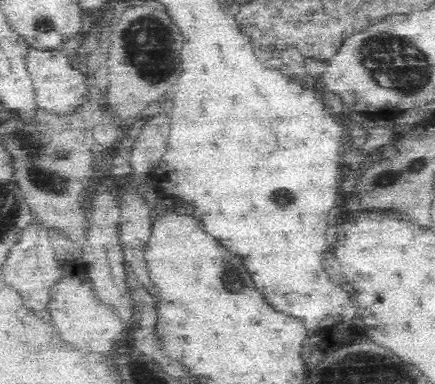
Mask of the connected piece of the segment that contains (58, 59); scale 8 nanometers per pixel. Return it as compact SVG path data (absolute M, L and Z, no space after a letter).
M31 47L27 55L28 71L31 75L38 110L43 113L70 115L87 99L86 83L80 70L70 65L70 56L57 50L36 50Z

